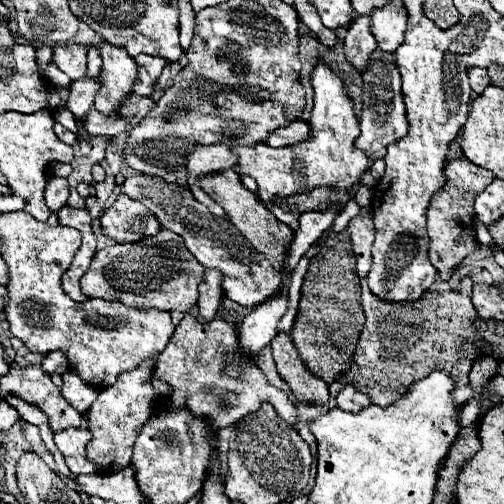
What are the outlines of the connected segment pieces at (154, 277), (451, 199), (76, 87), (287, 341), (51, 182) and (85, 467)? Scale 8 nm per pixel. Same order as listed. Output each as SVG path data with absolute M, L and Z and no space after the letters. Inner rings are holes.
M160 228L156 236L140 242L112 244L96 252L88 272L80 280L86 298L102 298L134 308L158 308L188 312L198 302L198 284L202 282L204 266L188 252L182 236Z
M456 158L446 164L444 176L446 176L446 184L442 186L442 190L438 190L432 196L426 218L428 218L428 236L430 236L430 252L428 252L430 262L440 272L442 280L448 280L452 276L456 264L460 264L466 256L470 256L472 250L478 246L474 228L472 228L474 196L492 182L494 174L482 166L476 166L474 162L470 162L466 158ZM458 238L466 238L466 240L460 242Z
M98 76L82 78L78 82L72 82L72 86L70 86L70 98L68 98L68 110L72 110L74 116L78 120L82 120L82 116L94 104L94 98L96 98L96 94L98 94L100 88L102 88L102 82L100 82Z
M288 332L276 334L272 340L272 352L274 362L278 366L278 374L288 382L292 392L300 402L316 402L326 404L328 402L328 386L326 382L316 376L298 356L298 350L294 346L294 340Z
M58 176L48 178L44 198L46 198L46 204L48 204L48 208L50 208L52 212L58 212L62 206L66 206L68 190L70 190L70 186L68 186L66 178L58 178Z
M66 428L66 432L54 434L54 442L58 450L64 454L68 468L72 474L92 474L96 472L94 464L86 458L84 446L90 440L90 432L86 428Z

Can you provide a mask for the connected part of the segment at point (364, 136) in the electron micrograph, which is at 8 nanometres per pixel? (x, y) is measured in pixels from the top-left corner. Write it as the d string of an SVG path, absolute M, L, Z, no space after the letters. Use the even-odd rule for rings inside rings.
M376 48L372 52L372 58L368 62L368 68L364 70L364 92L362 102L364 110L360 114L360 136L356 138L356 146L372 160L386 156L386 146L394 140L400 140L406 134L408 120L406 120L406 108L404 98L400 90L400 72L396 66L396 54L394 52L382 52Z

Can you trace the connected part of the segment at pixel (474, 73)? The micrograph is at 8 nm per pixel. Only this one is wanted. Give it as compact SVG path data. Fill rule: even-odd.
M470 68L470 86L476 94L482 94L484 88L490 84L490 76L484 68Z

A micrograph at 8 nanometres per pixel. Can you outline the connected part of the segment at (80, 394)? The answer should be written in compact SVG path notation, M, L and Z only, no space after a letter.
M64 372L64 374L62 374L62 380L64 380L64 386L62 386L64 398L66 398L80 414L84 414L84 412L90 408L90 404L94 402L94 398L98 396L98 390L96 390L96 388L90 388L88 384L84 384L84 382L80 380L80 376L74 374L74 372Z

